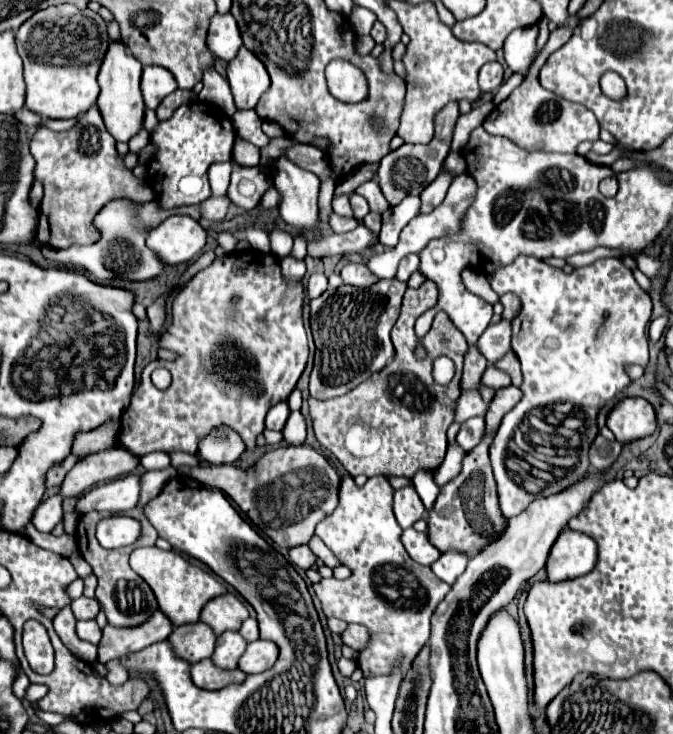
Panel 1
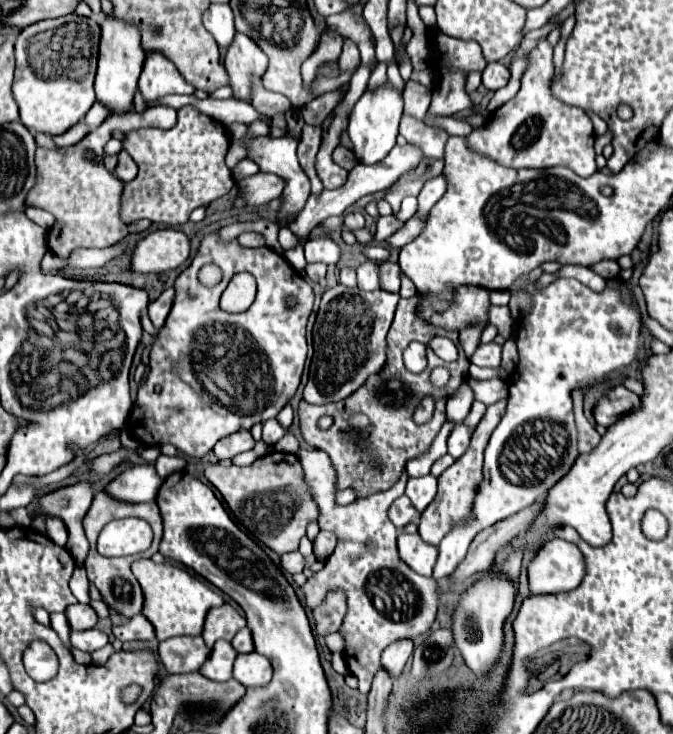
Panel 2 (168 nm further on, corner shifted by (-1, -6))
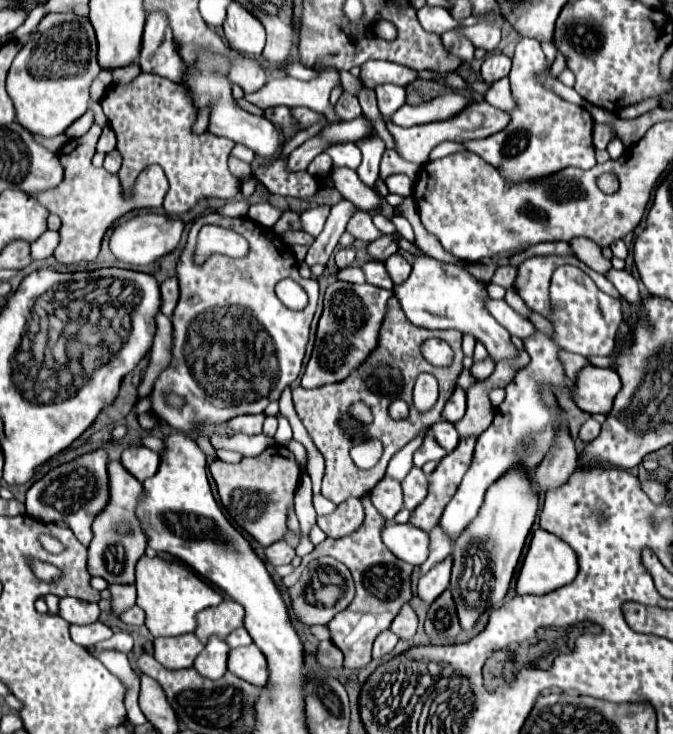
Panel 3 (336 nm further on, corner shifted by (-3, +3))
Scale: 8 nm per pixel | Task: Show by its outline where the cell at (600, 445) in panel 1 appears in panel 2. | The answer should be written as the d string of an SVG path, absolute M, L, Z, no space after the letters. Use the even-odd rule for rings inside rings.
M581 406L581 412L579 414L575 410L575 422L577 422L577 428L579 428L579 452L581 454L589 454L601 442L601 436L597 434L597 430L583 416L583 406Z

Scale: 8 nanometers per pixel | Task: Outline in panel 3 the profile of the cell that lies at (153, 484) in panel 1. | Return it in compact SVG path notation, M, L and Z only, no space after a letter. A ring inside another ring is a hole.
M121 461L109 463L109 481L111 481L111 499L109 499L107 507L93 521L93 539L89 543L89 573L103 577L107 583L135 583L135 563L141 559L141 555L145 553L145 547L147 547L147 537L143 535L139 521L135 519L135 507L143 495L143 485L137 479L133 479L133 475L129 475L129 471L121 465ZM123 523L129 525L131 533L121 535L117 531L117 527Z

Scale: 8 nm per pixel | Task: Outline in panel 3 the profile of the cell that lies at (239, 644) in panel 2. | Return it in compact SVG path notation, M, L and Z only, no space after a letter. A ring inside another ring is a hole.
M239 627L239 629L235 629L227 639L225 639L225 643L231 647L231 649L235 649L235 647L243 647L243 645L251 645L253 641L251 641L251 637L249 637L249 633L247 633L247 629L245 627Z

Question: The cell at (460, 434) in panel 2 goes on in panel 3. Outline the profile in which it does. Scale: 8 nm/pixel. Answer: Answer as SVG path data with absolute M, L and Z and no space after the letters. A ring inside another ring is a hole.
M439 421L437 425L431 427L431 433L435 431L435 441L449 453L453 447L457 447L459 443L459 435L457 435L457 429L453 423L449 421Z

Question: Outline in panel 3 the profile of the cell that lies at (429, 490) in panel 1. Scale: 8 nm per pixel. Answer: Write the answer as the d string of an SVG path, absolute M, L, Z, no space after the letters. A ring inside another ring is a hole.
M429 431L427 437L425 437L425 441L423 441L423 445L415 451L413 463L415 463L417 467L423 467L427 461L441 461L441 459L445 457L445 453L447 453L447 451L437 445L437 441L433 439L433 435L431 435L431 431Z

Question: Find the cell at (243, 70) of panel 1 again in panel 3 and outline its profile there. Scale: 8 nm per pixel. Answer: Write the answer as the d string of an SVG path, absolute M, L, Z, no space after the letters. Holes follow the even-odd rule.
M231 1L227 9L223 31L231 49L245 55L261 55L265 47L265 27L257 21L257 17L253 17L253 13L241 9L237 1Z

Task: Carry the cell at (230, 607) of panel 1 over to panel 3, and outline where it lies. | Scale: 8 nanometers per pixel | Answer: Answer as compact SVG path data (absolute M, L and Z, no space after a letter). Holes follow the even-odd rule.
M223 599L217 607L203 609L197 613L195 635L201 643L205 643L211 635L225 639L233 629L243 625L243 607L233 599Z

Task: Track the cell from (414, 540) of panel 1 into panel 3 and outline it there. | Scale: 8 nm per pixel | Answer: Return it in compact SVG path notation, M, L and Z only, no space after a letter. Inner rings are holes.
M387 523L383 533L385 547L401 561L419 567L429 555L429 535L411 523Z

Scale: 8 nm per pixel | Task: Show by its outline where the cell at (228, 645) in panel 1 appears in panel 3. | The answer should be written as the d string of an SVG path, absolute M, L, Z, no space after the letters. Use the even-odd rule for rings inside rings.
M209 637L205 649L197 655L193 669L207 679L219 679L227 671L229 647L219 637Z

